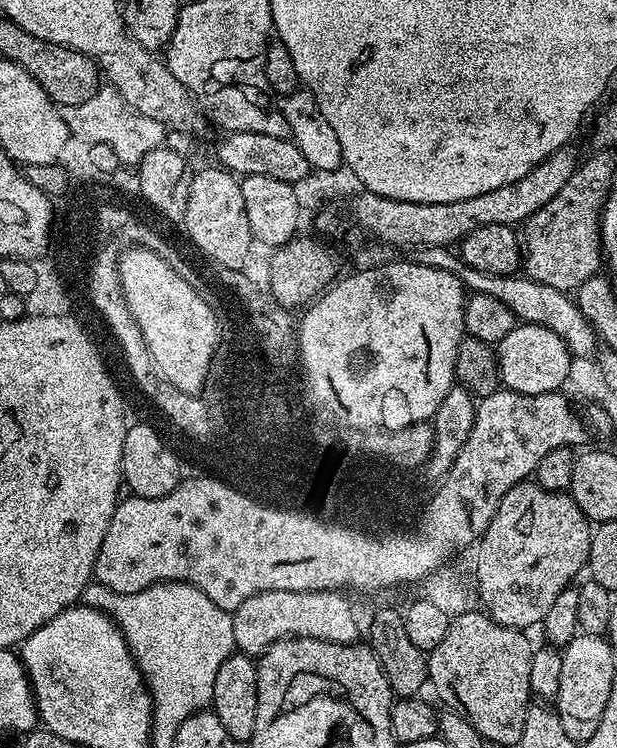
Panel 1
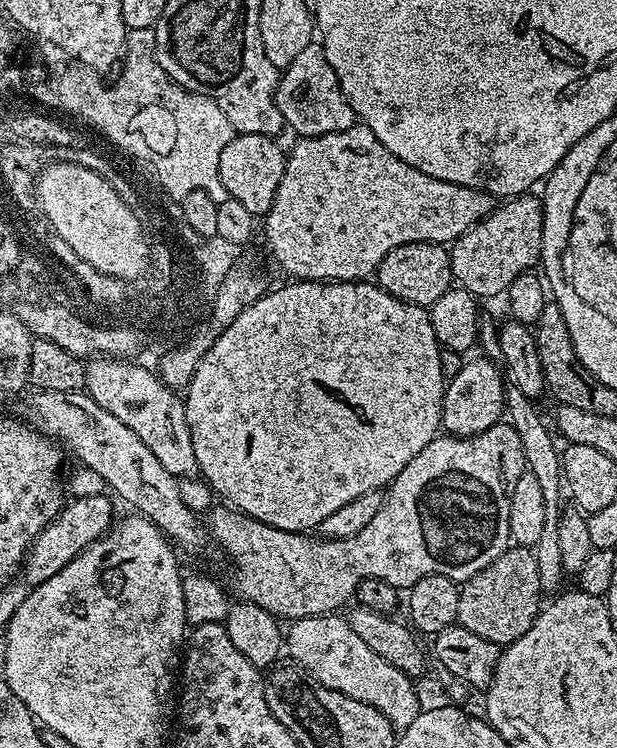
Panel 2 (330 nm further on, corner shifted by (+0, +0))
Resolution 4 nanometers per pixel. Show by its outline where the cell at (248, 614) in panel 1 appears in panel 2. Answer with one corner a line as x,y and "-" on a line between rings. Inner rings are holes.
343,615
307,616
291,621
286,628
286,652
292,655
289,656
291,663
306,669
322,686
346,694
346,698
366,702
366,706
374,706
374,710
382,710
397,730
410,726
422,711
420,696
412,685
415,684
413,677
374,654
374,650
354,634

